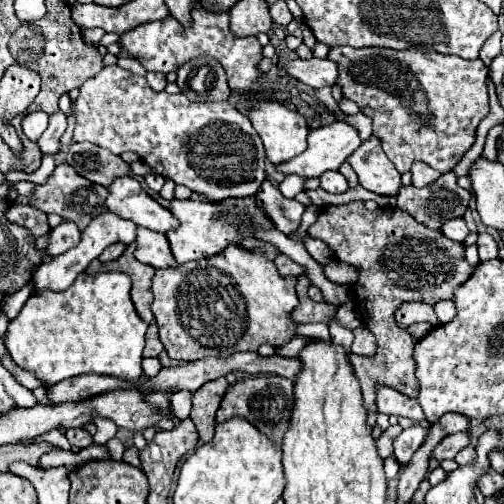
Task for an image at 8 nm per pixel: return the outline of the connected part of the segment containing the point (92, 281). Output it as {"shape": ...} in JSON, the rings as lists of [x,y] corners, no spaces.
{"shape":[[[121,271],[109,273],[81,273],[77,275],[75,283],[65,291],[37,291],[33,293],[19,315],[9,323],[5,333],[5,347],[11,359],[27,371],[33,371],[41,381],[53,385],[57,381],[77,377],[83,373],[97,373],[97,375],[113,375],[123,381],[133,383],[141,373],[141,353],[145,347],[145,331],[147,323],[141,321],[135,313],[131,295],[131,279]]]}

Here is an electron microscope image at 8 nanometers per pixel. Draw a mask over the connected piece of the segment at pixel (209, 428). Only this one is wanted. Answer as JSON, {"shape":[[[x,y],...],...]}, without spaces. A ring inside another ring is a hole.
{"shape":[[[219,377],[215,381],[205,383],[201,389],[197,389],[193,393],[193,407],[191,407],[191,421],[195,423],[197,431],[199,431],[199,439],[203,443],[209,443],[209,439],[213,439],[213,431],[215,431],[215,411],[219,409],[219,403],[225,395],[225,389],[229,387],[225,377]]]}

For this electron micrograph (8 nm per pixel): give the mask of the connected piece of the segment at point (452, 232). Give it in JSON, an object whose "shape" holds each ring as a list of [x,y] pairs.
{"shape":[[[451,219],[451,221],[447,221],[447,223],[443,225],[443,233],[445,233],[445,237],[449,237],[451,241],[463,243],[463,241],[467,239],[467,235],[469,235],[469,229],[467,229],[467,225],[465,225],[463,219]]]}

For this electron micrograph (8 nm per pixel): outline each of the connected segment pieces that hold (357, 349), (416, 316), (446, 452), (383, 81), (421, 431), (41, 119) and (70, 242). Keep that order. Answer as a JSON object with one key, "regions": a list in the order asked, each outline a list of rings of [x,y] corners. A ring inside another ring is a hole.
{"regions":[[[[358,327],[353,330],[354,341],[351,345],[351,353],[373,357],[376,353],[376,340],[367,327]]],[[[405,303],[401,305],[401,309],[397,311],[397,323],[407,327],[411,323],[427,322],[431,327],[439,327],[439,319],[433,311],[433,306],[426,303]]],[[[453,433],[449,437],[445,437],[433,451],[433,459],[443,461],[443,459],[455,459],[455,455],[459,453],[459,449],[465,449],[471,443],[469,433]]],[[[333,47],[327,59],[335,61],[339,67],[339,77],[335,83],[341,87],[343,97],[355,101],[361,111],[371,117],[373,135],[379,137],[385,155],[399,173],[407,173],[415,161],[423,161],[439,173],[453,171],[453,167],[475,143],[475,129],[479,121],[489,113],[489,95],[485,85],[489,71],[481,59],[465,61],[461,57],[443,55],[437,51],[393,51],[379,47]]],[[[419,425],[403,429],[403,433],[393,443],[395,445],[395,457],[401,465],[407,465],[407,461],[413,457],[417,447],[425,441],[425,435],[427,435],[427,429],[419,427]]],[[[43,111],[27,113],[23,117],[23,133],[25,133],[25,137],[33,139],[37,143],[39,137],[43,135],[43,131],[47,129],[47,123],[49,123],[49,115],[47,113],[43,113]]],[[[61,221],[57,227],[53,227],[49,231],[49,243],[45,247],[45,253],[49,257],[57,257],[61,253],[65,253],[67,249],[75,247],[79,243],[79,229],[77,225],[73,225],[71,221]]]]}

